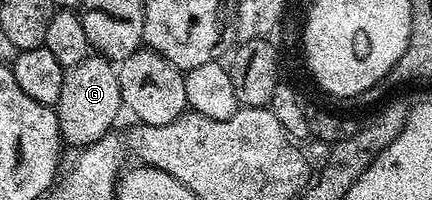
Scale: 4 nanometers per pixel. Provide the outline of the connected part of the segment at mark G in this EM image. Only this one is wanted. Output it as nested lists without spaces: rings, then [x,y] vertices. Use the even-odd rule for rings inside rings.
[[[90,56],[84,62],[80,62],[78,66],[68,67],[63,76],[63,92],[59,92],[59,100],[55,109],[61,137],[68,145],[70,142],[71,145],[77,146],[76,148],[84,148],[102,138],[104,134],[110,133],[114,129],[113,120],[117,113],[122,113],[123,110],[114,63],[110,62],[108,58]]]

